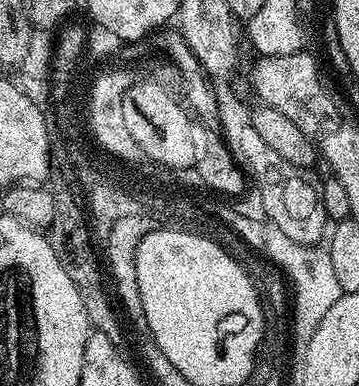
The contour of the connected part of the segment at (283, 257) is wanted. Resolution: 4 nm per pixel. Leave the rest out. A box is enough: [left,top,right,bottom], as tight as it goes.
[261,229,343,336]

